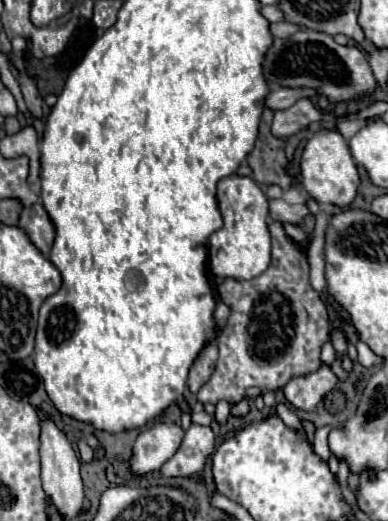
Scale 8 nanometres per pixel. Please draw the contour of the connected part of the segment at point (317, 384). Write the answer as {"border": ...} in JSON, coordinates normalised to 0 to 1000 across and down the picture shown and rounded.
{"border":[[[830,701],[814,716],[794,724],[758,724],[737,743],[732,758],[737,766],[768,781],[768,785],[814,785],[814,777],[830,770],[830,762],[861,747],[866,739],[866,720],[856,716],[851,704]]]}

